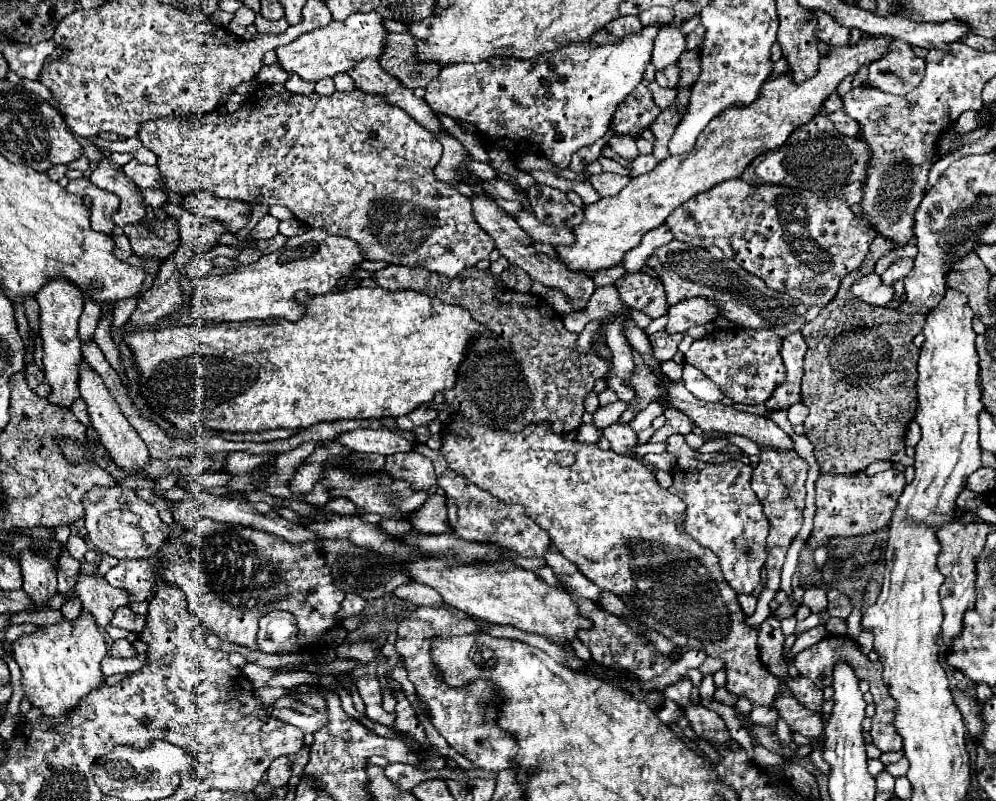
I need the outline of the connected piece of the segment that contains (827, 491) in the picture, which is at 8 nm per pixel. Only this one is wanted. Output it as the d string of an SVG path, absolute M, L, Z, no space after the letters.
M895 467L877 473L865 475L863 471L853 475L819 475L817 479L817 511L815 511L815 527L809 537L811 545L823 545L833 535L871 535L883 529L889 523L889 513L893 513L893 505L907 485L905 475Z

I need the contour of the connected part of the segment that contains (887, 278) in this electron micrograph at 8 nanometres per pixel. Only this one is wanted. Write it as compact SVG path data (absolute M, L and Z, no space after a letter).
M897 259L897 261L881 275L881 281L883 281L883 285L895 285L895 283L897 283L899 279L903 279L911 269L913 269L911 259Z

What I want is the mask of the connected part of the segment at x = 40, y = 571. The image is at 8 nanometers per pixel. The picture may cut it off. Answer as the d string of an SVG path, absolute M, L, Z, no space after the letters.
M21 553L23 571L23 591L33 601L33 611L47 605L47 601L57 593L57 577L53 565L37 553Z

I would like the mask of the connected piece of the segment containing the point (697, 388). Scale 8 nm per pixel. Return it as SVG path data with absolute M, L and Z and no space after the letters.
M683 363L683 381L685 381L685 387L703 401L721 401L725 397L721 389L713 385L713 381L709 381L699 369L695 369L689 363Z

